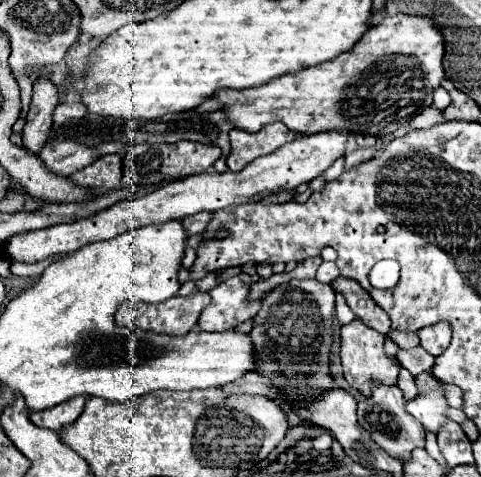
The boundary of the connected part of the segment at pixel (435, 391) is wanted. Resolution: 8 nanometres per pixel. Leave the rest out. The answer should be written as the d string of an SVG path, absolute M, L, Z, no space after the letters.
M421 373L417 379L417 389L419 395L407 403L407 411L429 431L435 431L447 423L449 419L445 417L445 411L449 409L441 385L431 377L431 373Z

